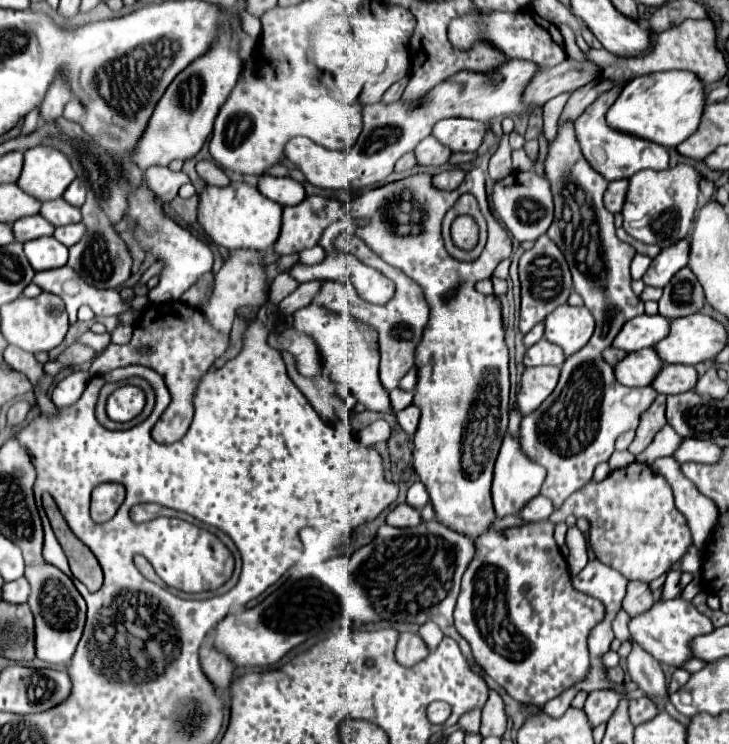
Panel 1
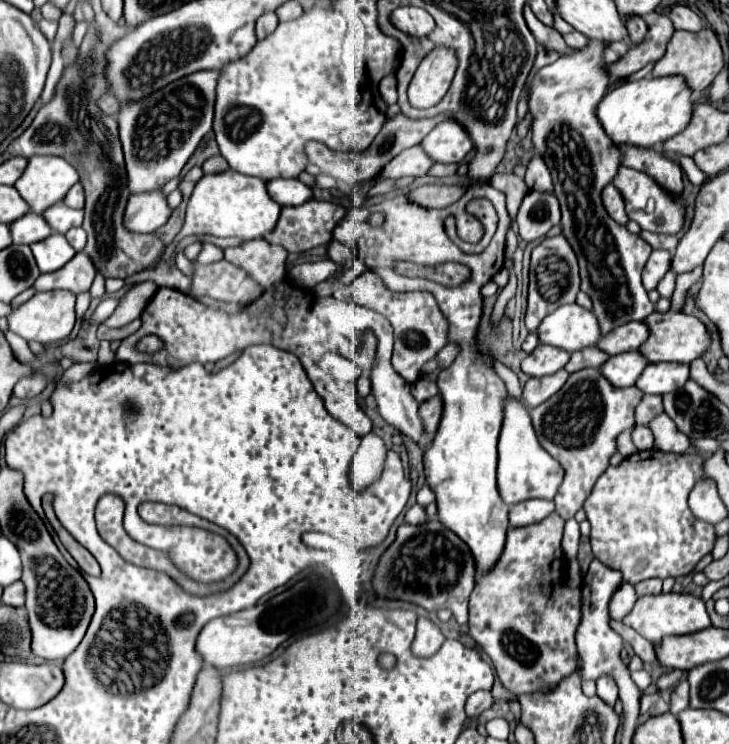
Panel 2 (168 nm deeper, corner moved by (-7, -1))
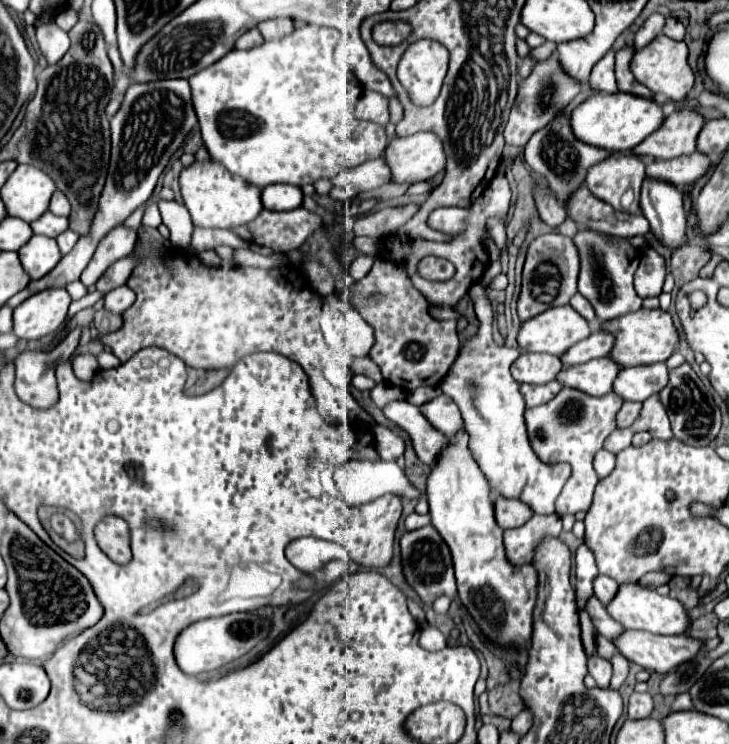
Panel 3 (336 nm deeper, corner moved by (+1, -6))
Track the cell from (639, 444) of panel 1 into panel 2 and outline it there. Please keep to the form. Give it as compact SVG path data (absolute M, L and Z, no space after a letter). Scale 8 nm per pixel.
M644 395L640 405L636 407L636 423L638 425L648 425L650 419L654 419L658 413L662 413L662 397L652 397Z

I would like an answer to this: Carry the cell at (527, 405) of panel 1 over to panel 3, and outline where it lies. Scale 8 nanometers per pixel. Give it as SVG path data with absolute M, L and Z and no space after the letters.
M552 380L548 384L540 384L540 386L534 386L534 384L522 384L520 386L520 392L522 392L524 400L526 400L526 408L534 408L534 406L546 404L560 390L562 390L562 384L558 380Z

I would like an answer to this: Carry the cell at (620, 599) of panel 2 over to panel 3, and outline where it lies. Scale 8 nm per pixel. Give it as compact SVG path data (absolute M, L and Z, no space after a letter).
M598 576L596 582L594 582L594 596L596 596L604 606L608 606L608 604L614 600L616 590L618 590L618 584L612 582L612 578Z

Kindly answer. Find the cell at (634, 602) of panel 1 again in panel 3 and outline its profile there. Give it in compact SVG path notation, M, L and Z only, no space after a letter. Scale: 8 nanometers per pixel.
M646 574L646 576L640 580L640 584L646 586L646 588L658 588L660 584L666 584L668 580L670 580L668 574Z

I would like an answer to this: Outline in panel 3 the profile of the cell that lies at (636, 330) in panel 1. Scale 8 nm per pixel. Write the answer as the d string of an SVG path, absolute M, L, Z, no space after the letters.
M598 330L588 338L584 338L582 342L578 342L576 346L572 346L572 350L568 350L568 354L562 356L562 364L574 366L574 364L584 364L592 358L610 356L612 348L614 348L614 336L606 330Z

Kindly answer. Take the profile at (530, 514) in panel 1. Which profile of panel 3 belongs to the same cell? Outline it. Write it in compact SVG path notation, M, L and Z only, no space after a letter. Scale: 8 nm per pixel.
M494 498L494 512L496 512L496 522L500 528L518 528L524 526L532 516L532 508L520 500L508 500L508 498Z

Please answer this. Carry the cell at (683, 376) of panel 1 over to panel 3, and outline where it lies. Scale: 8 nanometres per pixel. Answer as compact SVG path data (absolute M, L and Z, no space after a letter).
M666 364L652 366L634 366L622 368L616 382L614 392L630 402L644 402L646 398L658 394L668 384L668 368Z

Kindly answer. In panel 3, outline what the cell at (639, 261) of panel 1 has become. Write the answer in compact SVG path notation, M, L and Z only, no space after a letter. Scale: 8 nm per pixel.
M646 248L634 276L634 288L640 298L658 296L666 276L666 260L652 248Z

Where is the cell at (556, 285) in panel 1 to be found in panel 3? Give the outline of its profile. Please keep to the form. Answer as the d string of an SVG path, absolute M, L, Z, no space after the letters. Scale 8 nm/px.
M556 232L538 236L526 254L524 274L522 274L522 292L518 298L518 316L522 322L534 318L550 308L564 306L576 294L576 280L578 280L580 260L576 254L576 246L572 238L560 236Z

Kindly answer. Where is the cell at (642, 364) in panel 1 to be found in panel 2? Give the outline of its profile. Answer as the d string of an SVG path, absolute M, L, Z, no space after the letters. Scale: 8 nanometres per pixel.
M628 351L614 355L602 363L600 373L604 373L604 377L616 387L632 387L646 365L648 361L638 351Z

